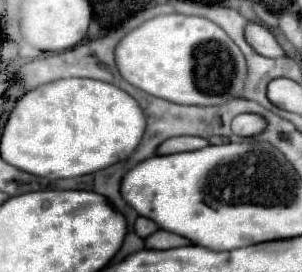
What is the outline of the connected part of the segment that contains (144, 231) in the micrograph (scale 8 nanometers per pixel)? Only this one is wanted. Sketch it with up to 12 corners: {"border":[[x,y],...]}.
{"border":[[137,217],[133,229],[139,237],[155,233],[159,227],[147,217]]}

